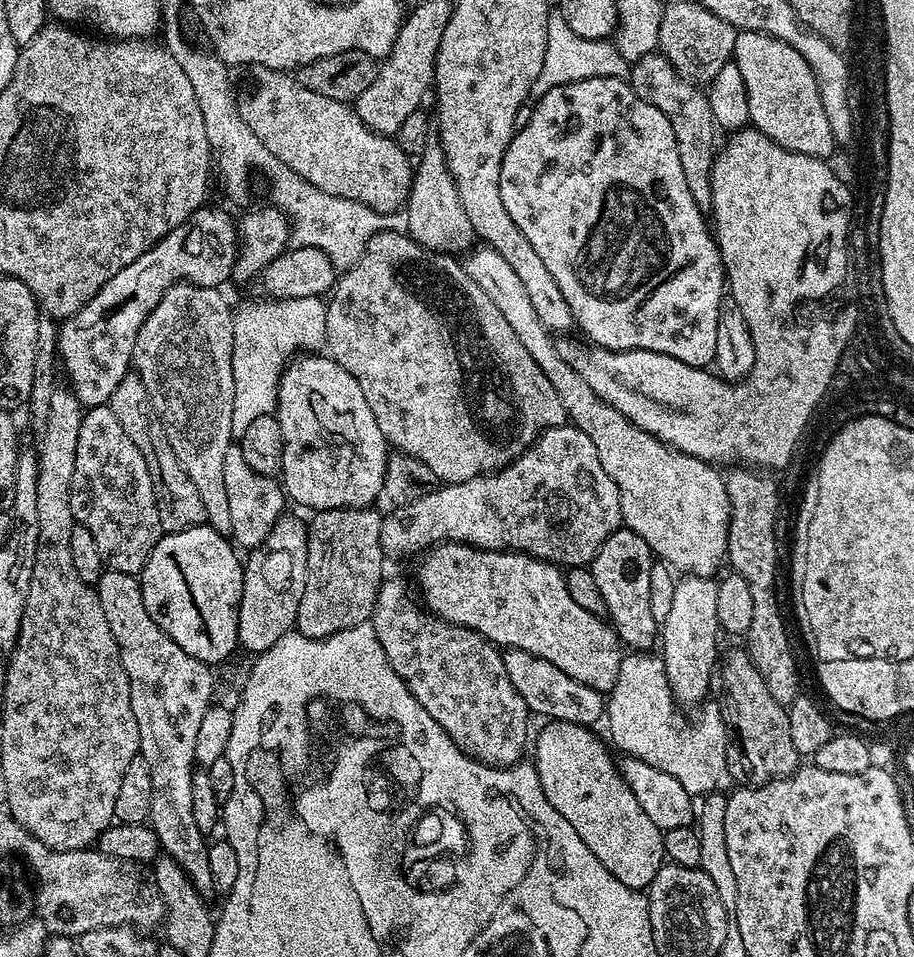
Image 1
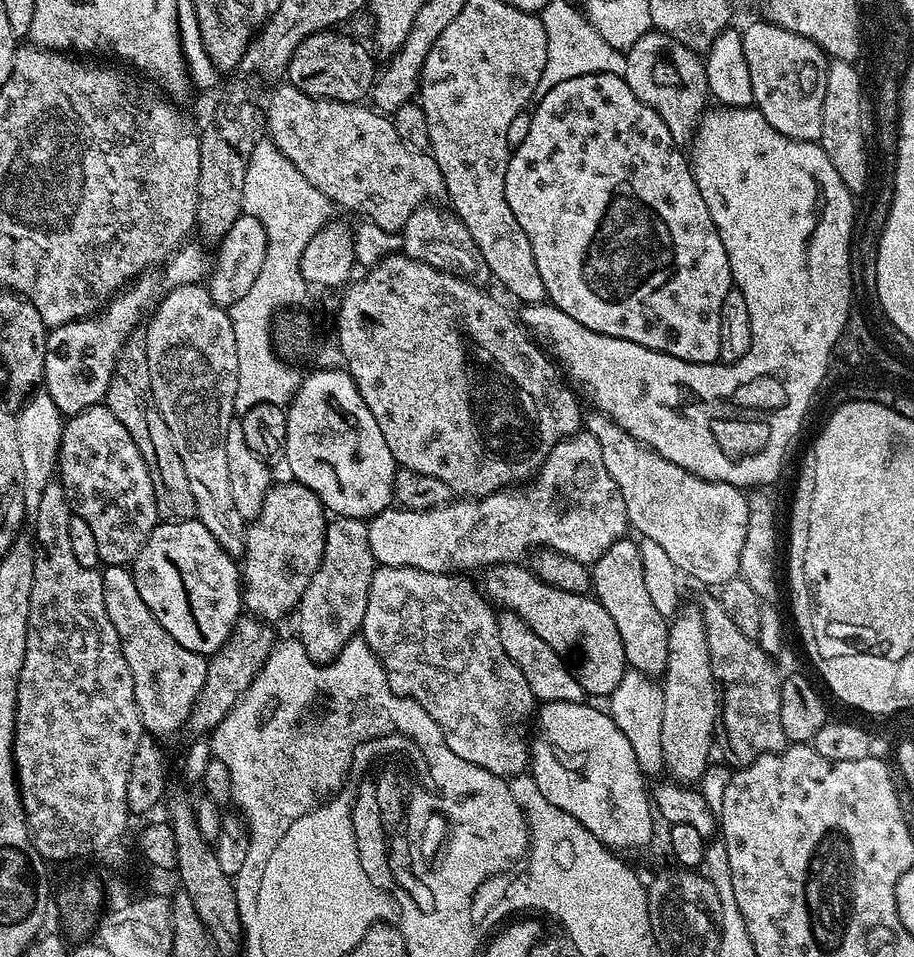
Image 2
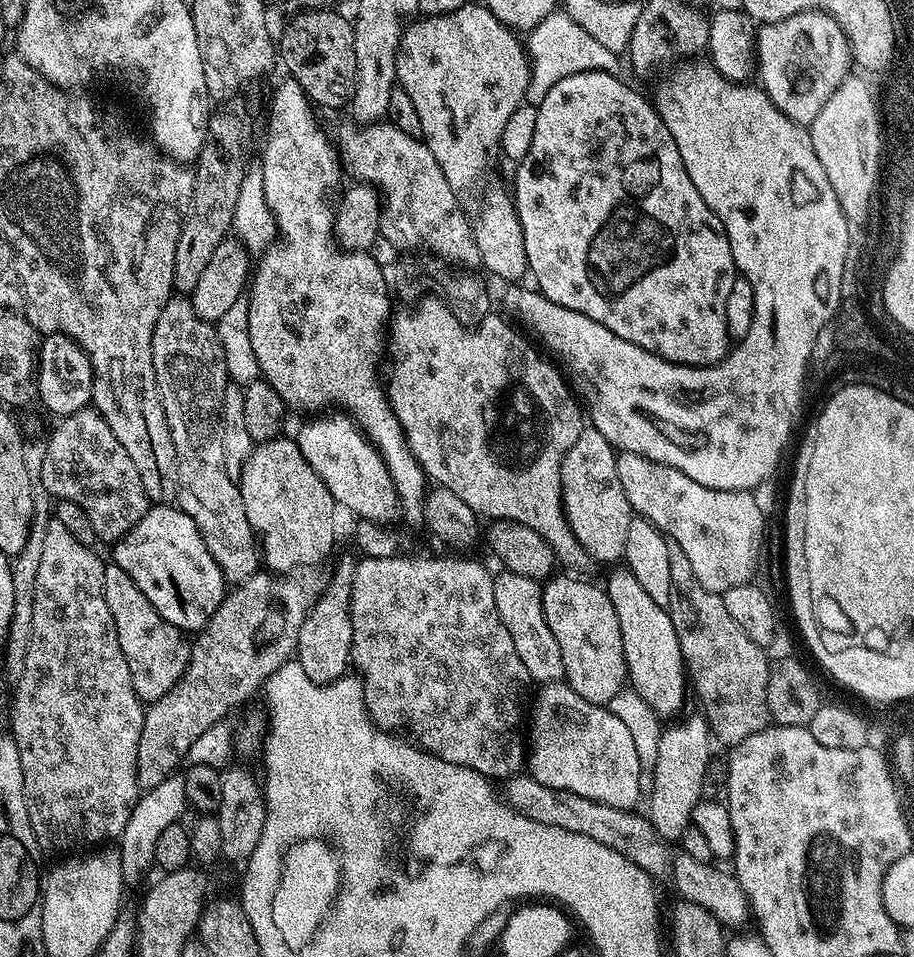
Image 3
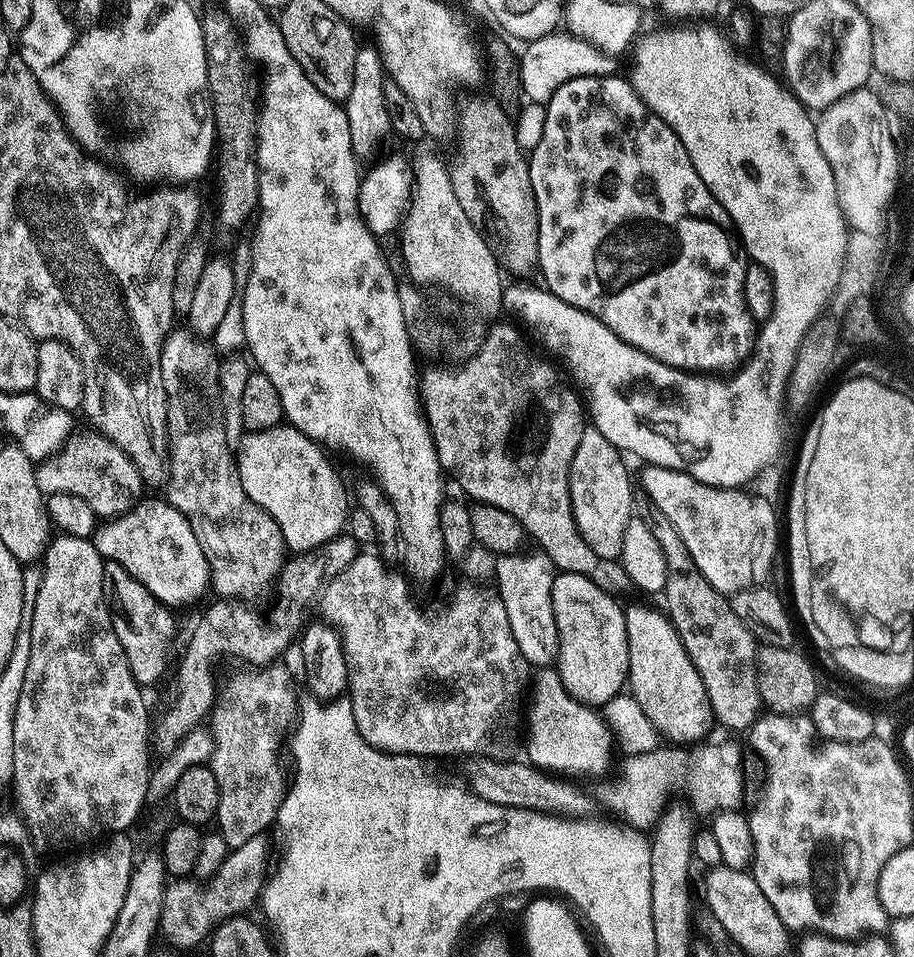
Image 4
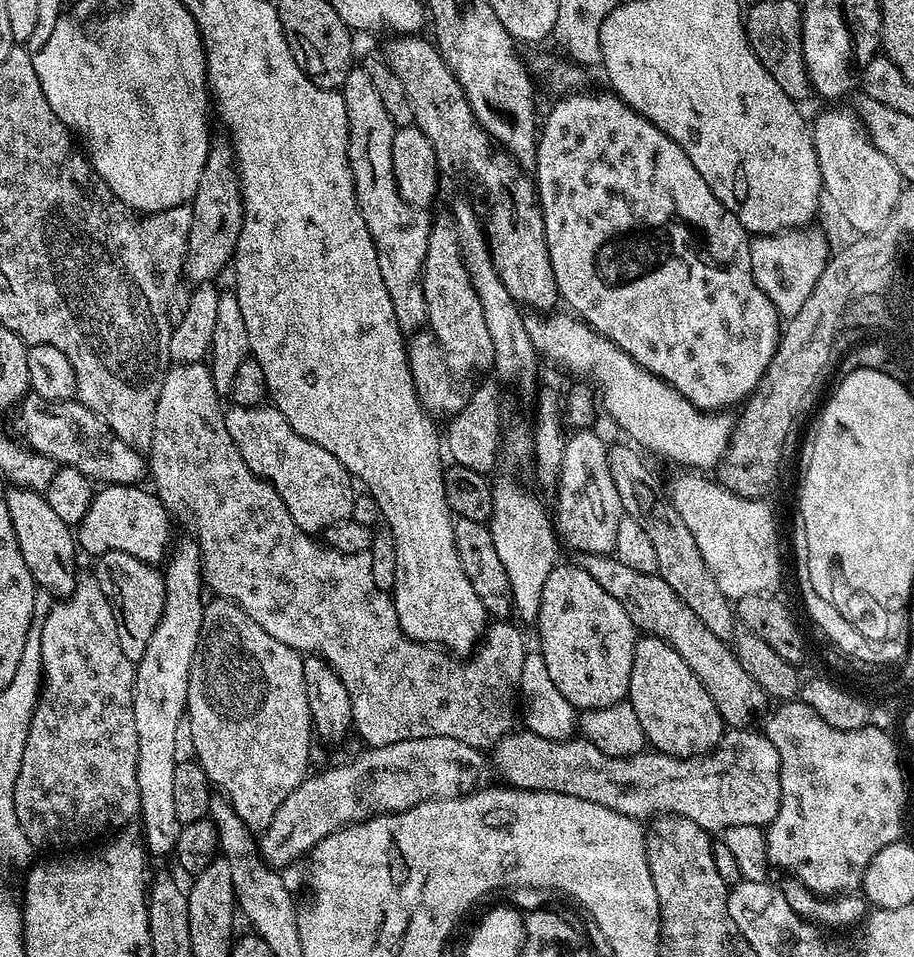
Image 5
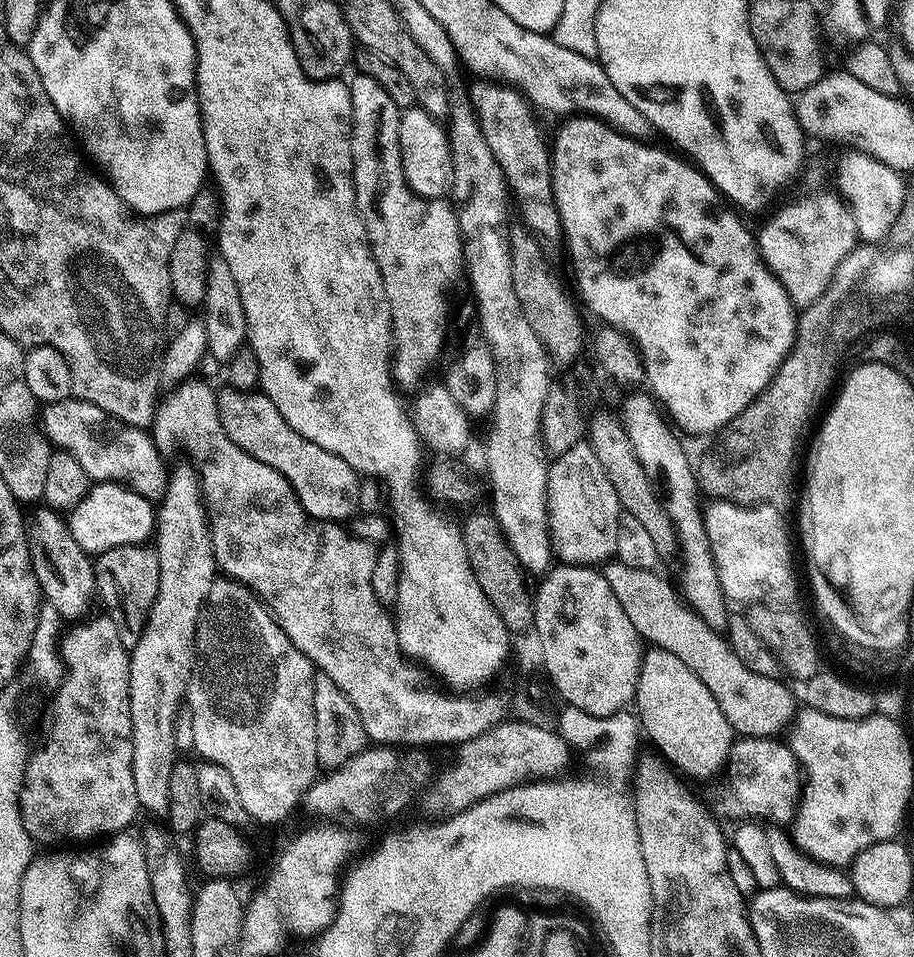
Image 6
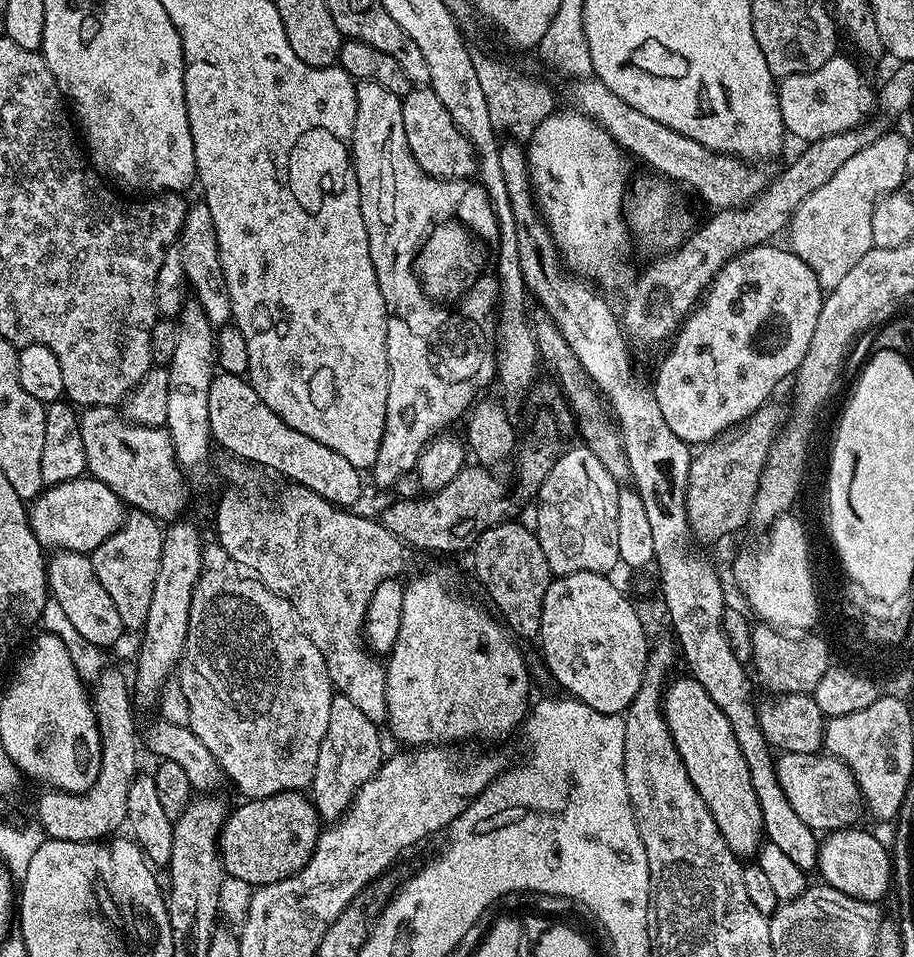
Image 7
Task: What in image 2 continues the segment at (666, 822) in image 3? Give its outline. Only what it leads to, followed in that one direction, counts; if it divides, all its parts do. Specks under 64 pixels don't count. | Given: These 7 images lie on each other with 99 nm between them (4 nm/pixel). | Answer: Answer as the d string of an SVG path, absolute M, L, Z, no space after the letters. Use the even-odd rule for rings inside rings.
M681 611L668 630L668 665L662 674L662 754L673 781L692 786L704 776L712 735L718 732L718 685L712 673L704 618L699 611Z

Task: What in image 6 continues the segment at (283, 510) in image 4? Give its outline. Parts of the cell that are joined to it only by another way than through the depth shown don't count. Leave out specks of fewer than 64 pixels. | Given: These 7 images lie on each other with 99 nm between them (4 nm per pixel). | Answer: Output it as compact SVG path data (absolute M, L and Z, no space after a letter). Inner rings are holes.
M230 387L223 391L216 398L218 418L234 446L250 454L250 458L258 458L258 462L274 466L274 470L290 482L296 499L315 520L344 522L357 515L361 477L349 464L330 454L330 450L322 450L322 446L314 446L314 442L302 438L302 434L298 434L282 414L278 414L278 406L274 406L263 392L239 392Z

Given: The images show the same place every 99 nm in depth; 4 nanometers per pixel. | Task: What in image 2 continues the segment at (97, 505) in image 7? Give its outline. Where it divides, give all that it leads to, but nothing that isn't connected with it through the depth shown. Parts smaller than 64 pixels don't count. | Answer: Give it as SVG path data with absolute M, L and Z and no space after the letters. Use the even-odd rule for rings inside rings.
M193 518L157 523L146 546L142 546L132 561L130 571L138 586L138 594L142 594L142 602L150 606L150 614L162 622L174 642L210 658L228 641L232 627L242 615L242 572L237 561L228 556L218 542L214 542L214 534L210 534L200 520Z

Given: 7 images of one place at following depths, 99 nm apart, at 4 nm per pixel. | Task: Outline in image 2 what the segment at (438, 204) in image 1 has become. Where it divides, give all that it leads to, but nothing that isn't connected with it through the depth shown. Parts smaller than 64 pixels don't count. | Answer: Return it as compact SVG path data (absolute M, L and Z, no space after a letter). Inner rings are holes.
M425 204L407 219L406 226L400 231L401 251L411 260L441 268L452 276L462 277L479 285L480 280L489 281L492 277L478 244L474 242L465 224L449 211L442 211L438 206Z

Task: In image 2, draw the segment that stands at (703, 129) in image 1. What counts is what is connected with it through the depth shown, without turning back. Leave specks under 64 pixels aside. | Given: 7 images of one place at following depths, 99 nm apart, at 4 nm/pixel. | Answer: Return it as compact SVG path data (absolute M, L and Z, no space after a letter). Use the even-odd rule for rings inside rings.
M650 30L626 53L626 74L623 78L636 97L646 102L646 106L653 108L662 122L666 122L666 130L670 130L670 138L674 138L676 144L691 145L700 117L710 104L704 60L695 50L664 32Z

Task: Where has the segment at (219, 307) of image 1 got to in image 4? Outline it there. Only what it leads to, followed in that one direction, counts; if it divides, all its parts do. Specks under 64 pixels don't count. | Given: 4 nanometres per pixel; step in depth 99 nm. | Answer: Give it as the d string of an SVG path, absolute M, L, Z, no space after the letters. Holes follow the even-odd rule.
M173 330L162 346L162 386L168 399L168 483L166 499L190 522L202 554L206 554L210 588L217 597L237 602L256 602L260 595L277 583L284 569L286 549L278 522L262 510L242 490L242 478L236 469L233 445L229 444L224 429L224 415L220 409L218 370L221 357L207 339L197 338L191 330Z

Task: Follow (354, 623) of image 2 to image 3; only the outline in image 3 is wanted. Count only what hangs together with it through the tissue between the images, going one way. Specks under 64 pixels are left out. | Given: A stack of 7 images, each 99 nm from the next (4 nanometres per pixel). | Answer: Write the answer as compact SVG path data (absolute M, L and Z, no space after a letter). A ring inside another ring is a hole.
M344 556L331 569L326 590L314 602L306 622L298 630L295 659L306 670L306 678L315 684L329 684L342 678L350 668L352 659L352 582L356 577L357 561Z

